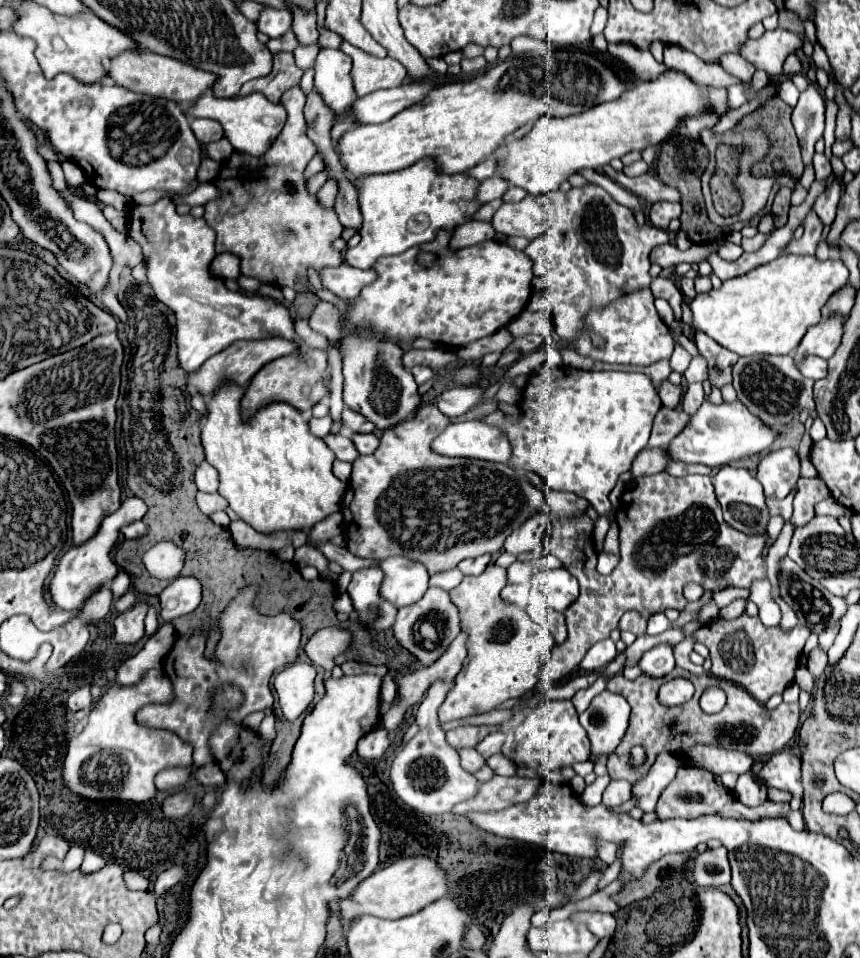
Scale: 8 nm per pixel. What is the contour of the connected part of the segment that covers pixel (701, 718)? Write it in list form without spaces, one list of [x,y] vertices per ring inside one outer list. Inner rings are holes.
[[[674,668],[664,678],[638,676],[634,680],[626,680],[622,674],[616,674],[608,680],[606,690],[622,694],[631,708],[626,736],[620,742],[618,750],[612,754],[612,764],[608,764],[612,780],[624,778],[630,784],[636,784],[640,778],[644,778],[648,774],[650,764],[656,760],[658,754],[668,752],[668,754],[678,754],[678,756],[684,754],[686,756],[696,744],[708,744],[708,746],[718,746],[718,748],[726,748],[726,750],[738,750],[738,752],[744,752],[744,754],[752,756],[754,760],[760,760],[760,758],[768,758],[774,752],[780,752],[792,740],[792,736],[798,728],[798,722],[800,722],[798,704],[780,704],[774,710],[766,710],[764,704],[760,704],[748,692],[744,692],[740,686],[736,686],[728,680],[708,676],[708,674],[704,674],[704,676],[688,674],[688,680],[694,684],[695,688],[694,696],[688,704],[682,704],[682,706],[676,706],[676,708],[662,706],[658,701],[660,684],[656,684],[656,682],[664,684],[664,682],[676,678],[676,676],[682,676],[682,672],[686,672],[686,670]],[[710,686],[720,686],[726,692],[726,706],[718,714],[706,714],[698,706],[698,700],[702,696],[702,692]],[[634,744],[644,744],[646,754],[648,754],[646,764],[638,770],[628,768],[628,758],[630,758],[628,752]]]

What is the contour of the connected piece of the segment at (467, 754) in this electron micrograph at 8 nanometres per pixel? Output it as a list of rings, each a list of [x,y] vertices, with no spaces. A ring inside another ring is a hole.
[[[474,748],[458,750],[458,754],[460,754],[460,762],[462,762],[464,770],[468,770],[468,772],[476,772],[476,770],[480,770],[486,764],[486,760]]]

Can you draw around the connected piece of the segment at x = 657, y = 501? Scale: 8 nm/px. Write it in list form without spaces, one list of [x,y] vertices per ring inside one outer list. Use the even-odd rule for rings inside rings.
[[[660,472],[638,478],[636,482],[638,486],[627,489],[620,498],[615,515],[619,527],[620,564],[608,576],[596,570],[590,516],[578,514],[568,520],[552,518],[552,534],[546,550],[578,578],[580,596],[564,612],[568,638],[564,644],[554,646],[552,658],[542,670],[546,682],[570,674],[582,662],[590,646],[608,638],[610,632],[618,628],[626,610],[636,610],[642,618],[650,618],[666,608],[684,610],[688,600],[682,588],[688,582],[696,582],[704,590],[714,592],[728,586],[750,588],[752,580],[766,578],[766,564],[762,560],[766,536],[744,536],[724,522],[708,476],[674,478]]]

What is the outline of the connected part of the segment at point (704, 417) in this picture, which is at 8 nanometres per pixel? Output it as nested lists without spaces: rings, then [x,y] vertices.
[[[704,402],[700,410],[690,418],[688,426],[668,444],[668,458],[686,464],[706,464],[710,468],[730,464],[744,456],[758,454],[766,450],[776,438],[776,430],[764,426],[754,414],[746,410],[742,402],[732,404],[712,404]]]

